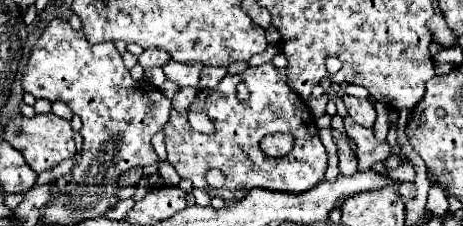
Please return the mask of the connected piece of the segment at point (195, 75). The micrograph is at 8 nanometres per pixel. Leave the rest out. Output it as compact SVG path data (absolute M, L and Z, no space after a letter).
M167 62L167 66L163 66L163 72L167 76L167 80L179 84L179 86L199 86L199 80L201 80L201 70L203 70L203 64L199 62L193 62L193 64L181 64L181 62Z

